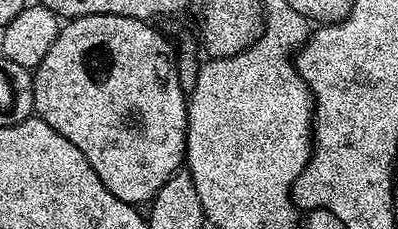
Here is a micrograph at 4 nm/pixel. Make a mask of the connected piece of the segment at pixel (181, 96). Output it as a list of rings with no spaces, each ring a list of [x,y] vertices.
[[[77,16],[68,19],[60,27],[53,46],[49,46],[49,54],[45,54],[45,58],[41,58],[38,68],[33,72],[35,81],[34,115],[49,126],[53,126],[53,130],[57,130],[57,134],[61,134],[61,138],[69,138],[69,142],[73,142],[73,146],[77,146],[77,150],[81,150],[81,154],[85,154],[89,166],[93,166],[97,178],[101,178],[101,182],[105,186],[105,190],[109,190],[109,194],[121,198],[121,202],[136,206],[143,206],[152,201],[161,186],[164,186],[175,172],[184,167],[187,155],[188,97],[177,82],[172,57],[166,56],[167,48],[169,52],[168,41],[166,44],[151,27],[152,25],[148,21],[134,20],[128,16]]]

